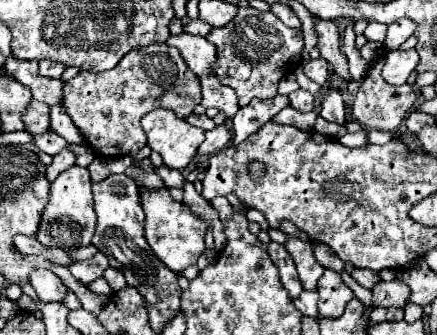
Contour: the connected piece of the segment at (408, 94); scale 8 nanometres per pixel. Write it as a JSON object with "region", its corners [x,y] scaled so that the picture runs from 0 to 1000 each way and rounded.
{"region":[[[876,170],[858,188],[849,188],[835,236],[826,242],[826,260],[822,260],[822,278],[812,290],[812,307],[808,307],[808,343],[812,355],[822,355],[822,367],[840,385],[867,385],[867,391],[886,391],[899,403],[904,421],[918,421],[918,367],[922,355],[941,337],[950,301],[954,301],[954,278],[941,254],[918,254],[918,260],[904,260],[904,254],[890,254],[876,242],[872,230],[872,194],[876,194]]]}

